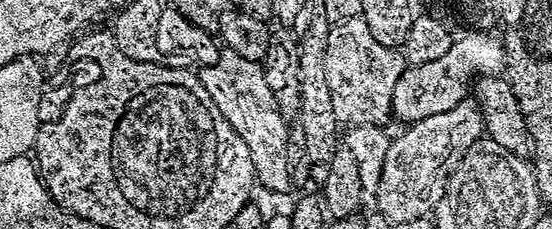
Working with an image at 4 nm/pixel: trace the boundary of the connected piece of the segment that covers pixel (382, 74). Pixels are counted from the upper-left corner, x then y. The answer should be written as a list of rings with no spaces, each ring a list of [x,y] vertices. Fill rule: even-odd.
[[[337,18],[329,29],[324,72],[339,124],[360,126],[387,124],[392,110],[394,85],[406,66],[403,54],[375,40],[363,18]]]

